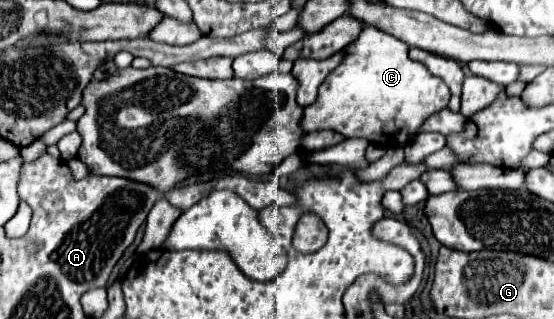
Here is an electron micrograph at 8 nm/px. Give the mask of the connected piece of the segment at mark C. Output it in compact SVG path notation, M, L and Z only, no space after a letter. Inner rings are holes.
M372 26L362 28L358 38L344 48L342 62L326 76L326 80L318 88L318 98L314 104L304 108L304 130L336 130L346 138L364 138L382 148L404 148L414 140L420 126L436 112L444 110L450 100L448 86L432 76L424 64L416 64L408 58L408 46Z

